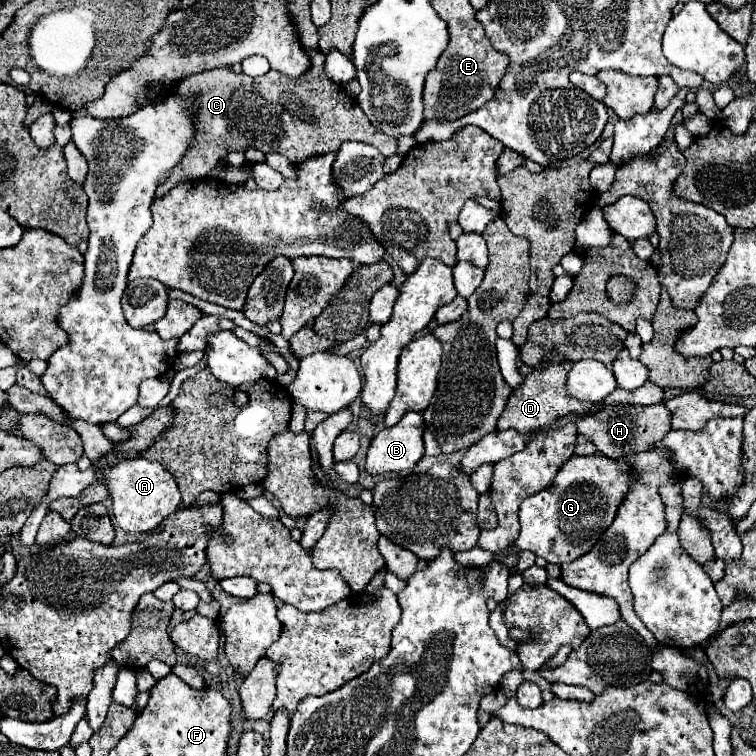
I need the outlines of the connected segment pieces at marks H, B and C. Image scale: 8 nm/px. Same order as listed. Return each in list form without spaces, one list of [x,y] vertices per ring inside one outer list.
[[[664,404],[656,406],[606,406],[590,416],[582,418],[578,422],[578,434],[586,436],[598,452],[610,456],[610,458],[622,458],[622,456],[632,456],[638,452],[650,450],[656,442],[660,442],[668,430],[672,428],[670,424],[672,412]]]
[[[406,412],[404,418],[396,426],[384,428],[372,438],[368,458],[366,458],[366,472],[372,476],[380,476],[380,474],[398,474],[398,472],[412,470],[418,464],[418,460],[424,456],[422,434],[424,434],[422,414],[420,412]]]
[[[320,50],[306,54],[312,60],[312,68],[298,80],[284,78],[284,74],[276,74],[276,70],[252,78],[236,74],[232,68],[216,68],[182,80],[176,86],[176,98],[180,98],[184,108],[192,114],[194,140],[180,160],[180,166],[156,188],[156,196],[164,196],[184,180],[206,178],[228,152],[244,152],[250,146],[264,154],[280,152],[294,164],[338,150],[346,140],[372,144],[384,156],[396,154],[396,138],[388,138],[376,130],[360,110],[356,98],[350,98],[342,86],[336,86],[324,74],[324,54]]]

